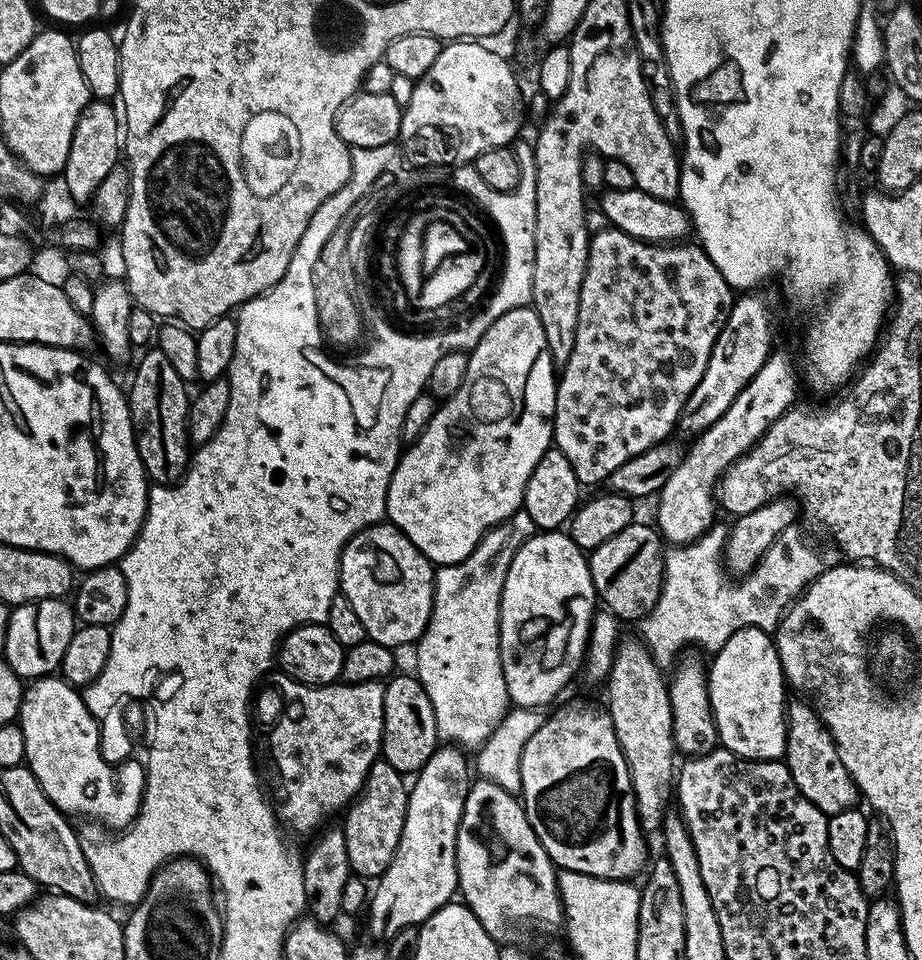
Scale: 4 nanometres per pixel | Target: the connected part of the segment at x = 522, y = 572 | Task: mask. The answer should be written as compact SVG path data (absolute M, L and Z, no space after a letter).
M540 530L525 539L510 562L508 573L506 574L506 582L502 586L502 594L500 595L500 661L502 662L502 674L506 678L508 699L517 708L543 709L543 704L550 703L571 682L572 675L575 672L577 675L578 669L581 667L582 657L588 646L588 634L592 627L592 617L598 608L594 582L588 569L588 561L589 557L586 555L585 549L579 548L569 538L567 531Z

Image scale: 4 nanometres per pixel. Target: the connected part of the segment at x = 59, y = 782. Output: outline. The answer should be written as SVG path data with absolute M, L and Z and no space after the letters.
M36 678L29 684L32 685L23 689L20 698L18 723L26 738L26 767L34 774L34 778L38 778L46 798L50 798L57 806L81 804L90 815L97 816L102 823L109 824L110 827L116 828L115 830L127 829L136 819L140 800L144 797L143 764L135 758L129 758L116 773L112 773L111 766L104 761L104 756L100 753L101 725L85 706L83 695L63 678Z

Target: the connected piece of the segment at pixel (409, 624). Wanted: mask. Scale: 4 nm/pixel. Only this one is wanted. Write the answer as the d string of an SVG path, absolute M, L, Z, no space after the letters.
M371 524L369 528L363 528L358 534L351 536L340 552L338 588L350 602L350 606L354 606L354 614L362 618L367 639L396 650L399 649L399 644L415 645L428 625L434 598L434 565L395 524Z

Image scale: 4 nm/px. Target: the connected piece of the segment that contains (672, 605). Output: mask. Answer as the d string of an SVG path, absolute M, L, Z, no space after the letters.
M795 523L786 530L782 530L782 534L774 538L764 557L752 567L751 572L737 579L740 580L737 584L727 580L732 578L726 575L726 568L722 563L724 542L728 539L727 527L713 526L694 542L669 547L664 554L664 581L658 602L638 624L641 632L639 635L645 646L652 652L652 657L656 659L657 664L671 665L685 651L683 648L687 644L693 644L696 648L705 648L708 654L715 654L735 632L743 628L761 628L766 633L775 633L788 607L803 594L808 585L823 574L826 567L823 554L804 537L800 527L799 523Z

